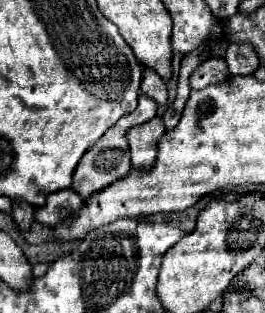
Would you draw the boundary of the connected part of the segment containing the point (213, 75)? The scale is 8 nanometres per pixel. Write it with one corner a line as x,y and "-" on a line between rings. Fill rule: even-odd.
209,57
205,63
201,63
193,73
191,73
191,87
193,89
203,89
211,83
219,83
219,81
225,81
229,77
227,73
227,63
225,59
215,59
215,57

